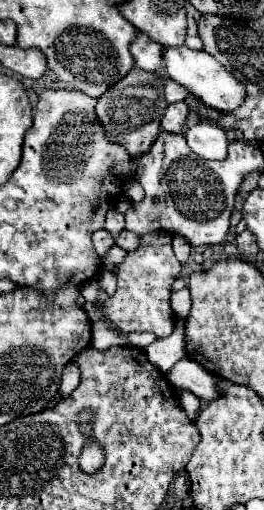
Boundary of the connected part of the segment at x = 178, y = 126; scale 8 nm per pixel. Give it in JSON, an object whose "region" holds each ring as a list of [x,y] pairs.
{"region":[[[185,102],[169,104],[169,106],[167,106],[167,110],[165,110],[165,116],[163,116],[161,128],[163,128],[165,132],[181,134],[181,132],[185,130],[187,118],[189,118],[189,106],[187,106]]]}

